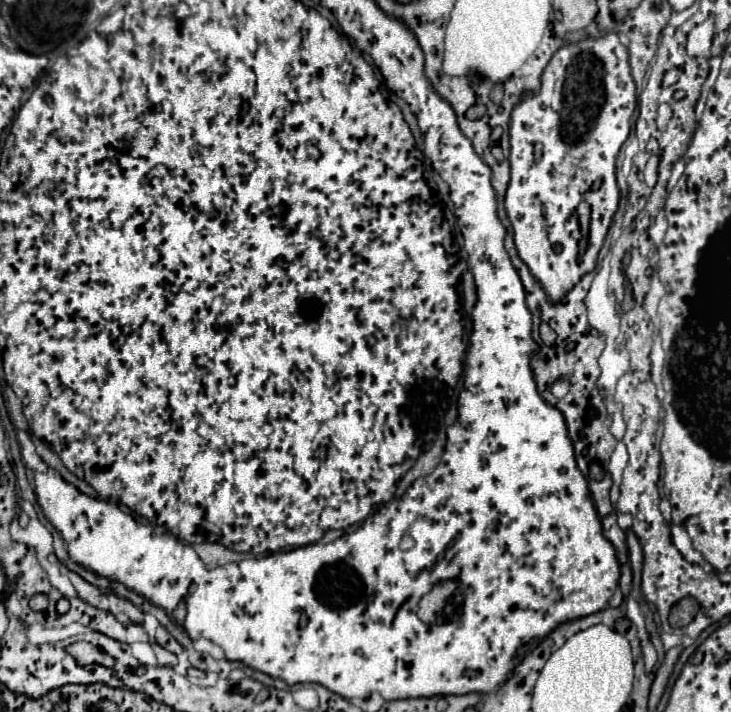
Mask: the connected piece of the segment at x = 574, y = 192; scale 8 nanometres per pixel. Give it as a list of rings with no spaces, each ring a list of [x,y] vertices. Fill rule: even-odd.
[[[607,33],[599,39],[583,39],[577,45],[561,47],[543,71],[541,81],[541,91],[537,95],[527,93],[511,115],[511,183],[505,197],[505,209],[515,233],[519,257],[535,279],[539,279],[551,301],[559,301],[559,297],[563,297],[571,285],[595,269],[597,253],[617,211],[619,187],[615,181],[615,159],[630,134],[637,93],[629,71],[627,47],[619,41],[617,33]],[[595,181],[599,181],[599,187],[591,191]],[[581,201],[591,203],[591,231],[587,237],[587,249],[583,253],[579,253],[581,235],[575,215],[575,209]]]

